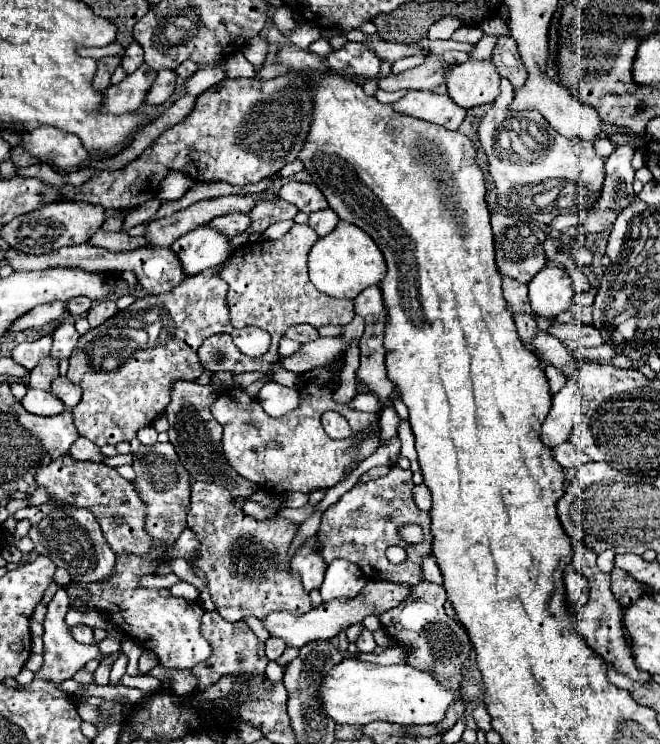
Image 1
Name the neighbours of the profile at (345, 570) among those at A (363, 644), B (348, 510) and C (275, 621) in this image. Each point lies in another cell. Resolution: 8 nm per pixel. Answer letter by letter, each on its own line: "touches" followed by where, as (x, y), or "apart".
A: apart
B: touches (354, 563)
C: touches (347, 597)

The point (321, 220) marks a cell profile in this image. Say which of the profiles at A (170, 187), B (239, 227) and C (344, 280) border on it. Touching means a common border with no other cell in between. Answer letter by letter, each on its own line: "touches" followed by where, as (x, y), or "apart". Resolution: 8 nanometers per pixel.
A: apart
B: apart
C: touches (331, 231)

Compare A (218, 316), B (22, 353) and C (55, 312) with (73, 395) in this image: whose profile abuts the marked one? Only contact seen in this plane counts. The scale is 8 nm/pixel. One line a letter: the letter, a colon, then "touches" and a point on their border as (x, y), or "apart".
A: touches (77, 386)
B: apart
C: apart

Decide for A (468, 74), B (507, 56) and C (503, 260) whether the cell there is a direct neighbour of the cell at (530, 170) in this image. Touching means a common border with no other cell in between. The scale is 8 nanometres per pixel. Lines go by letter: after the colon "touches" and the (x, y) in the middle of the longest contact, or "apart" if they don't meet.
A: touches (499, 90)
B: touches (508, 81)
C: touches (531, 220)

